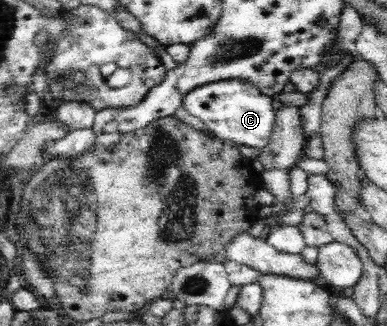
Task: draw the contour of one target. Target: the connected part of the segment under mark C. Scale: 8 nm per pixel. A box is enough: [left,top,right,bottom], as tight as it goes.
[182,80,276,149]

